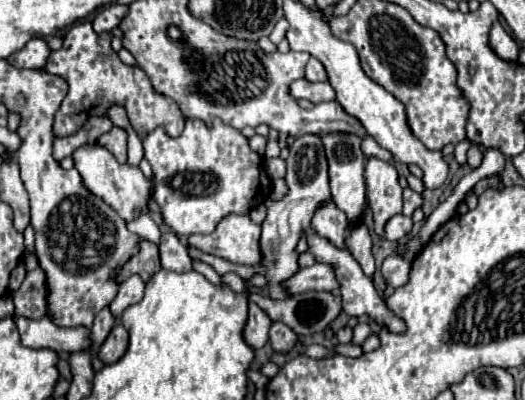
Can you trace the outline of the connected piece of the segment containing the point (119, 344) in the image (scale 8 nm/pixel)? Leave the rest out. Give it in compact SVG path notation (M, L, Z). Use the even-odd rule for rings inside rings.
M115 323L115 327L109 333L109 337L105 339L105 343L99 349L99 359L103 363L115 363L117 359L121 359L121 355L127 349L127 345L129 345L127 329L121 323Z

